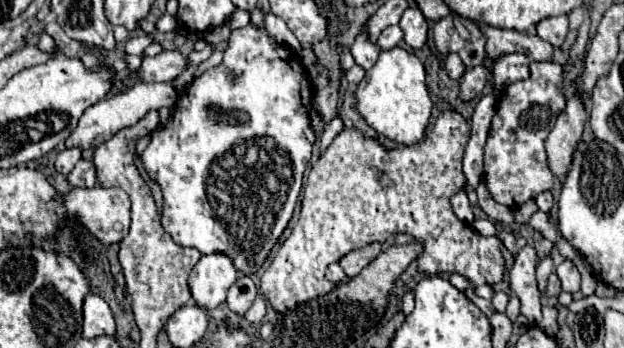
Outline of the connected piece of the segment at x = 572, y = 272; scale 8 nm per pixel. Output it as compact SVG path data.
M564 260L564 262L556 268L556 274L558 274L560 282L562 282L562 290L564 290L564 292L574 294L574 292L580 290L580 272L576 270L576 266L574 266L572 262Z

